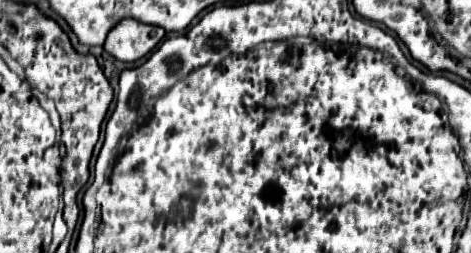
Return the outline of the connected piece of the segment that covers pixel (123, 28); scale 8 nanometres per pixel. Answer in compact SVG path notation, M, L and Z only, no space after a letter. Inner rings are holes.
M123 19L123 23L117 23L117 27L107 35L103 49L119 61L133 63L143 59L163 37L165 29L161 27Z

